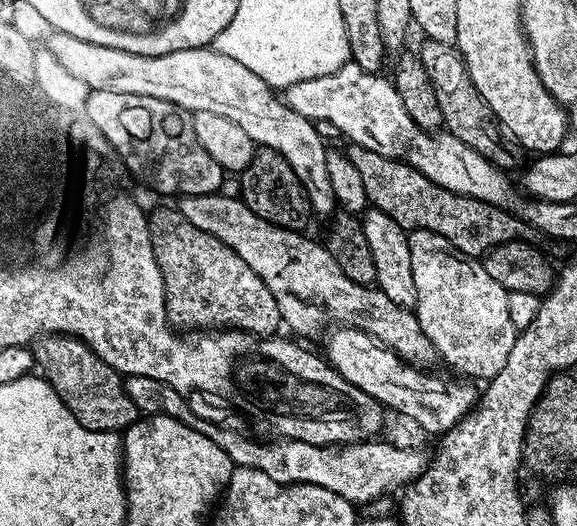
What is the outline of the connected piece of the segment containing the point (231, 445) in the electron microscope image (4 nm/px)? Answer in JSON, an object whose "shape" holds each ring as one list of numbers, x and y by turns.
{"shape":[[138,375,137,377,125,376,124,386,130,395,130,399,134,399,134,403,140,408,141,414,173,417,190,427,194,427,194,431,206,435,206,439,214,439,214,443,218,443,218,447,222,447,222,451,226,451,226,455,232,460,233,466,257,469,266,475,270,475,270,479,274,479,283,485,317,485,318,487,326,487,326,491,334,491,334,495,342,495,342,499,351,501,357,507,363,507,364,504,367,506,380,498,387,498,396,489,398,491,412,484,413,481,420,477,430,460,429,453,427,454,420,449,398,447,391,445,388,441,380,441,381,439,358,441,355,445,342,445,339,447,311,445,310,443,289,441,287,439,272,439,269,440,272,442,267,445,264,441,251,441,250,438,243,437,242,434,235,433,232,429,227,429,227,424,208,421,204,417,199,417,189,407,188,400,178,391,174,391,174,387,170,387,164,381,150,379,146,375]]}

